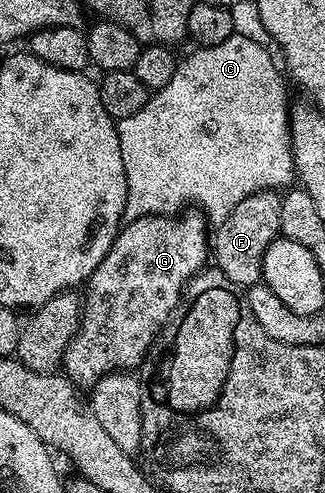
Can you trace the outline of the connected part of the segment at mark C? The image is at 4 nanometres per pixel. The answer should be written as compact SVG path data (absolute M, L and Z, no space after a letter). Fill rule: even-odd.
M236 33L229 36L225 41L221 41L221 45L213 45L212 47L199 47L198 49L195 49L195 52L193 52L192 55L184 61L184 63L182 60L182 62L180 62L178 66L176 66L173 77L169 77L169 81L166 83L165 86L152 90L150 92L147 104L143 106L140 111L138 111L137 113L133 113L133 117L125 117L124 119L118 120L117 126L119 128L119 140L121 141L121 161L125 165L125 181L127 182L127 200L125 201L125 209L123 210L124 220L130 221L133 219L140 219L141 217L145 217L146 215L169 215L172 213L179 213L182 212L184 208L186 208L188 205L199 203L195 205L197 205L198 210L202 212L202 214L205 216L208 224L218 225L225 221L225 217L229 217L229 213L233 213L233 208L235 208L238 203L240 203L241 201L245 201L245 197L249 197L250 195L252 195L253 193L257 193L258 191L265 191L268 189L283 189L288 186L288 184L286 185L286 183L289 182L290 179L292 182L293 164L291 162L291 120L289 118L289 102L287 103L288 84L285 82L284 76L281 74L281 71L281 76L279 76L279 71L277 68L275 68L276 56L274 54L272 55L273 56L271 56L270 53L267 52L266 49L258 43L257 40L250 39L249 36L242 35L242 33Z

